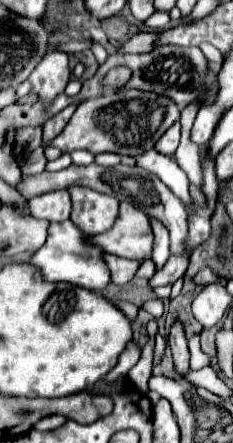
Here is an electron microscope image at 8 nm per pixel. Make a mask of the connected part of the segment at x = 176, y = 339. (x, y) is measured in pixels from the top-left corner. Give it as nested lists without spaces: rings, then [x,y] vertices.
[[[176,322],[170,330],[170,338],[168,338],[168,346],[172,350],[172,358],[174,358],[174,368],[176,372],[186,378],[186,374],[190,372],[190,352],[188,352],[188,342],[184,338],[184,330],[182,324]]]

